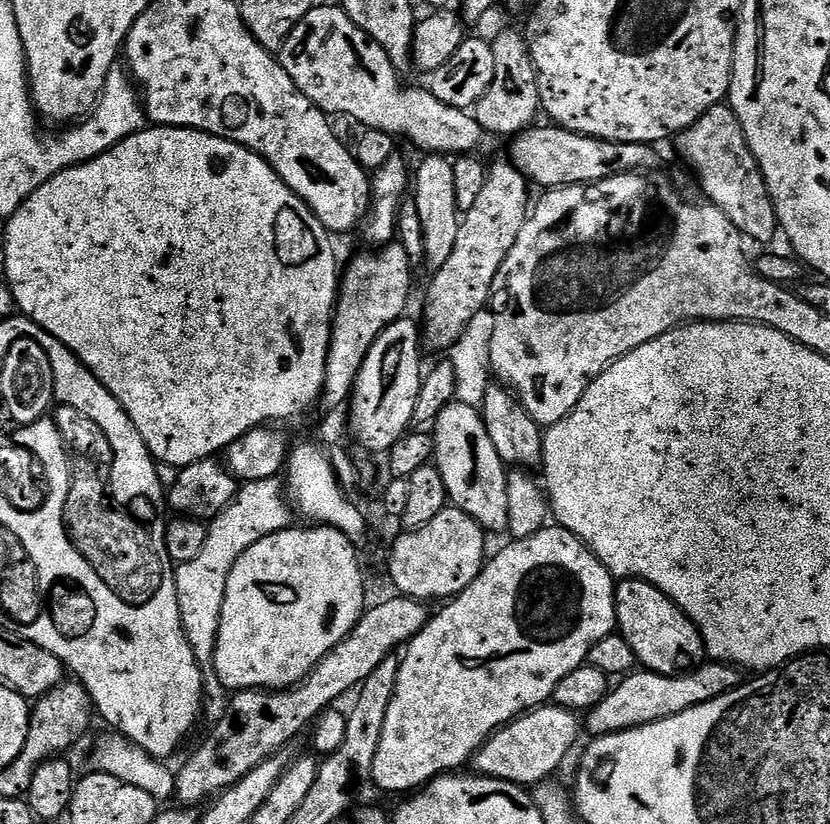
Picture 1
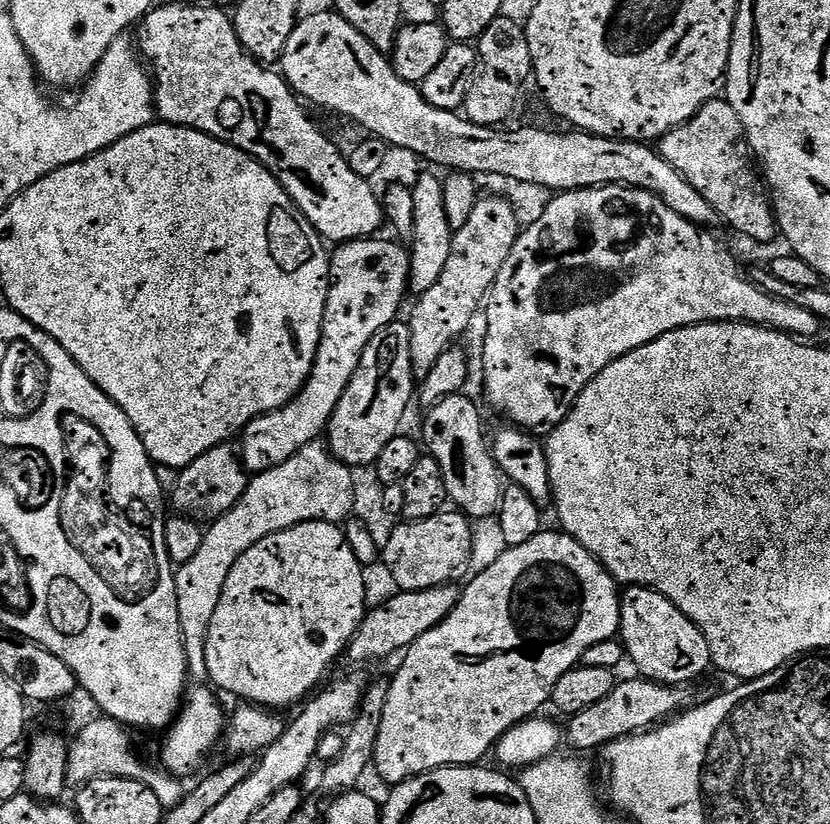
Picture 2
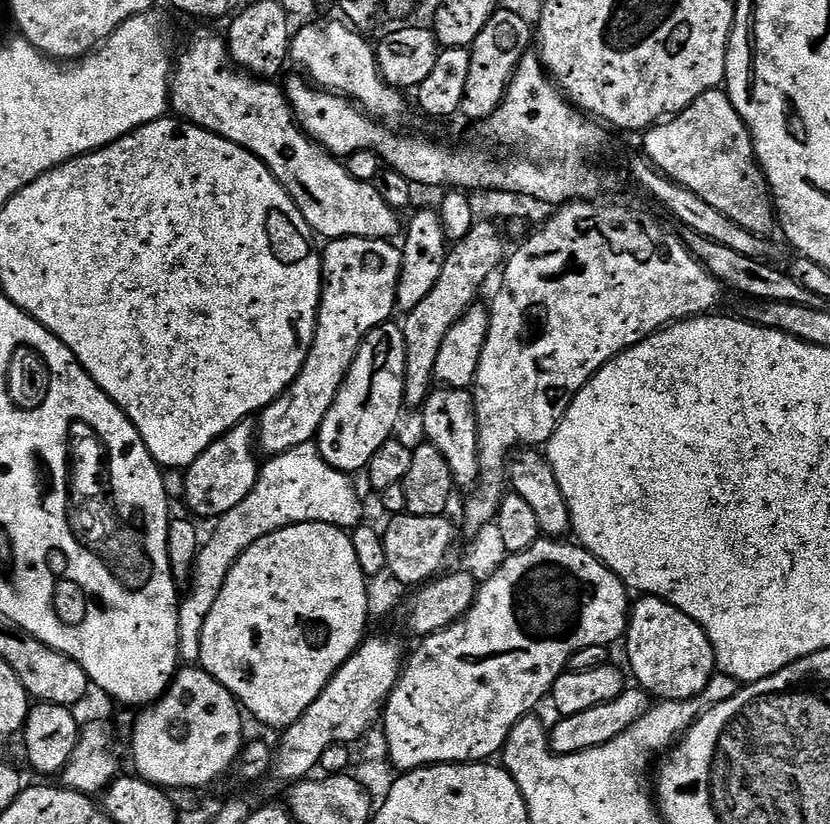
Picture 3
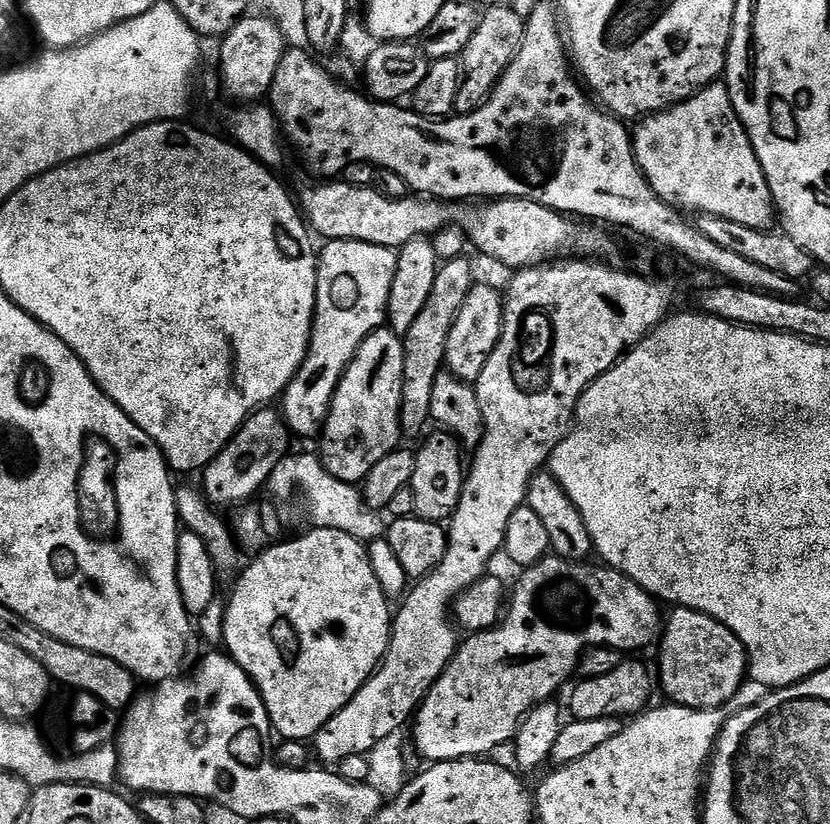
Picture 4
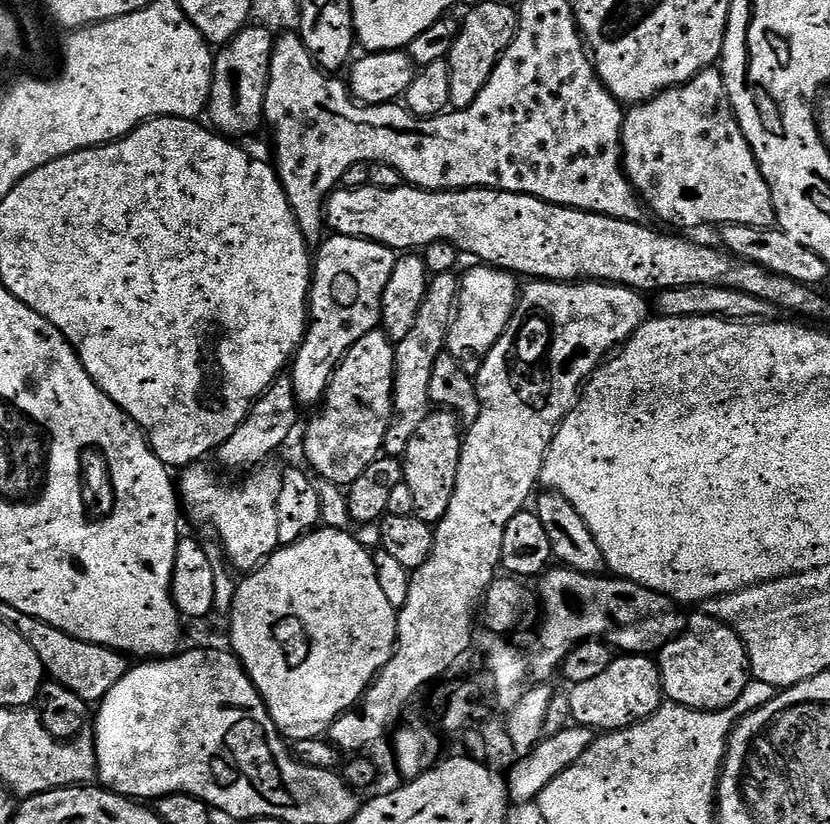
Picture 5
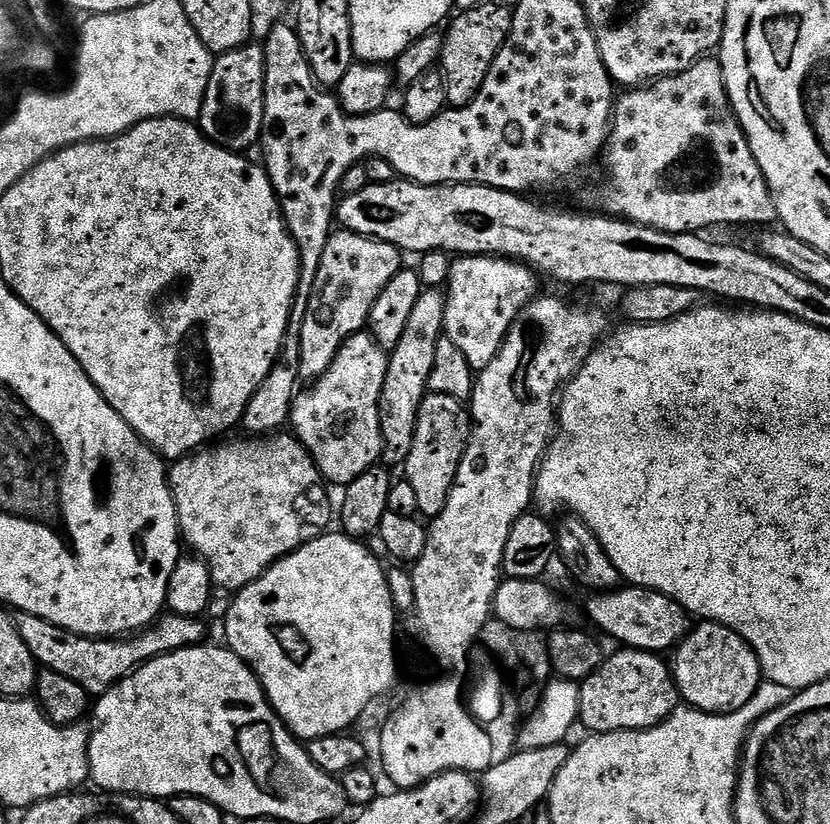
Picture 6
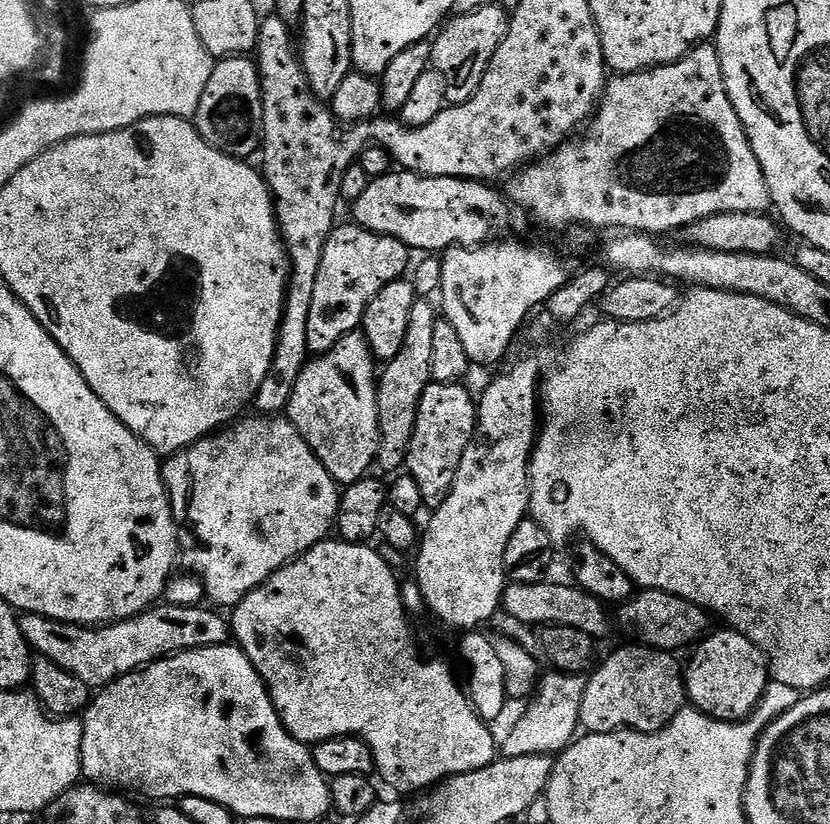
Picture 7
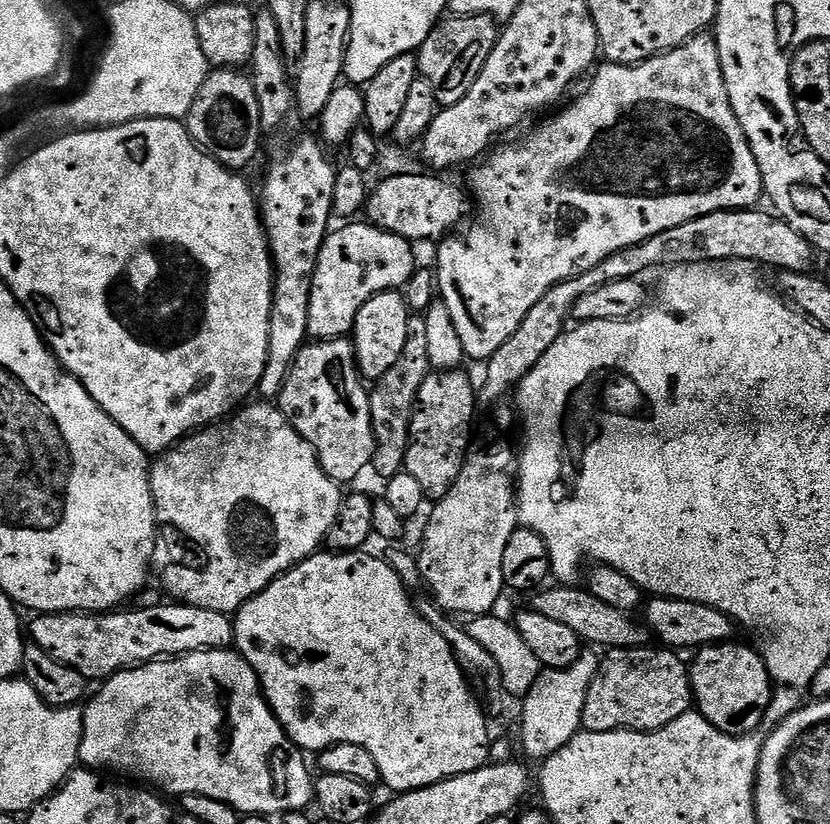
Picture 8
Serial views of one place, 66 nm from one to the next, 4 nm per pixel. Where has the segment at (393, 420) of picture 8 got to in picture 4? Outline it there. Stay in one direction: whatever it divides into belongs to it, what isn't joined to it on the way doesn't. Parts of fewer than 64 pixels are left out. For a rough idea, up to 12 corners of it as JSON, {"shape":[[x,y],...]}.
{"shape":[[467,259],[445,260],[402,337],[400,424],[429,423],[446,338],[474,286]]}

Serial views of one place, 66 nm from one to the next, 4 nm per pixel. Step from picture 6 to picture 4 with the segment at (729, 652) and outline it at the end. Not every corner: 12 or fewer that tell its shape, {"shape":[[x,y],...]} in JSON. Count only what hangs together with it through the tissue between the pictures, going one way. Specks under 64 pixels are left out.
{"shape":[[689,608],[667,613],[658,688],[707,708],[724,680],[729,635]]}

